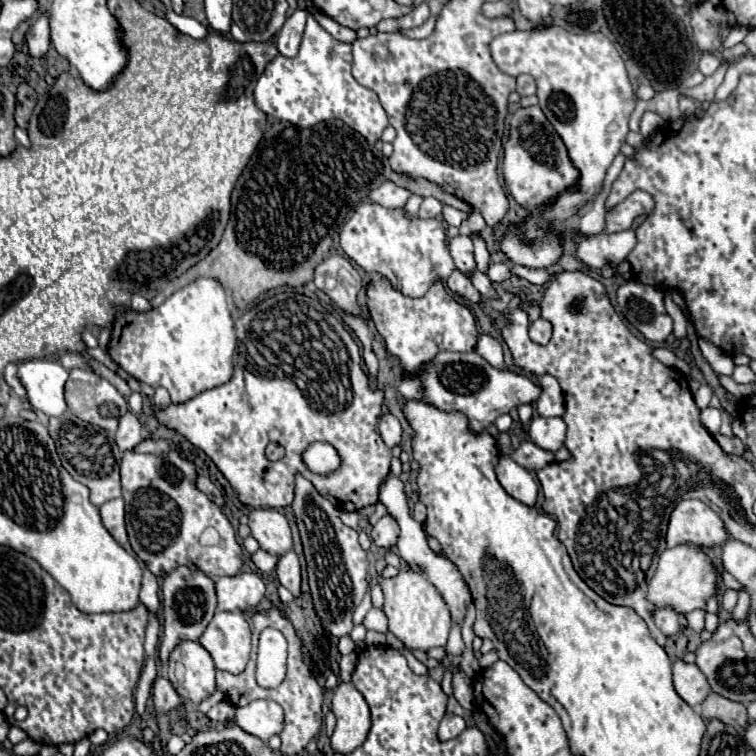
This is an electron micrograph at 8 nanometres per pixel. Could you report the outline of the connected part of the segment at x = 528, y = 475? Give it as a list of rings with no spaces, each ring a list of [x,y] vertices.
[[[501,455],[499,463],[497,463],[497,479],[503,485],[503,489],[515,497],[517,501],[533,507],[537,503],[537,495],[539,495],[539,483],[533,477],[531,471],[527,471],[525,467],[517,465],[511,457]]]

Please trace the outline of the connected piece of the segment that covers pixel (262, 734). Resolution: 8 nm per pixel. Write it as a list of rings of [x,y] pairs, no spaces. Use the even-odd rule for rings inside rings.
[[[251,701],[247,707],[239,707],[235,713],[237,725],[261,741],[283,731],[283,707],[275,701]]]

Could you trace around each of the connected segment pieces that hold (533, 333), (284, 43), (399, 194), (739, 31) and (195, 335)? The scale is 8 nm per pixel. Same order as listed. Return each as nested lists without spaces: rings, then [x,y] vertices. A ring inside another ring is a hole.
[[[539,317],[537,321],[531,323],[529,337],[531,337],[531,341],[535,341],[539,345],[547,345],[549,339],[551,339],[551,323],[545,321],[543,317]]]
[[[297,7],[295,13],[285,21],[283,29],[281,29],[279,35],[277,35],[277,49],[279,49],[281,55],[285,55],[285,57],[293,57],[293,55],[299,51],[307,15],[309,15],[307,9]]]
[[[389,181],[383,183],[381,187],[377,187],[377,189],[373,189],[373,191],[369,193],[369,199],[371,199],[373,203],[379,203],[379,205],[391,207],[391,209],[403,207],[403,205],[407,203],[409,197],[411,197],[411,193],[409,193],[407,189],[397,187],[397,185],[389,183]]]
[[[735,25],[735,27],[731,27],[729,29],[729,35],[727,35],[727,39],[723,41],[723,47],[733,47],[733,45],[737,45],[737,43],[741,43],[743,41],[743,37],[747,35],[747,27],[745,25]]]
[[[201,277],[147,313],[133,309],[119,313],[113,321],[107,353],[137,381],[151,387],[165,387],[173,403],[185,403],[233,377],[235,345],[237,339],[225,289],[219,281]]]

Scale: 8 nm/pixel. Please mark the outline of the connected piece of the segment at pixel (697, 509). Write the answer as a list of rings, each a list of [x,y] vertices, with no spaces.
[[[699,499],[679,501],[669,517],[667,527],[667,547],[681,543],[697,543],[699,547],[723,545],[729,539],[729,533],[723,527],[723,521]]]

